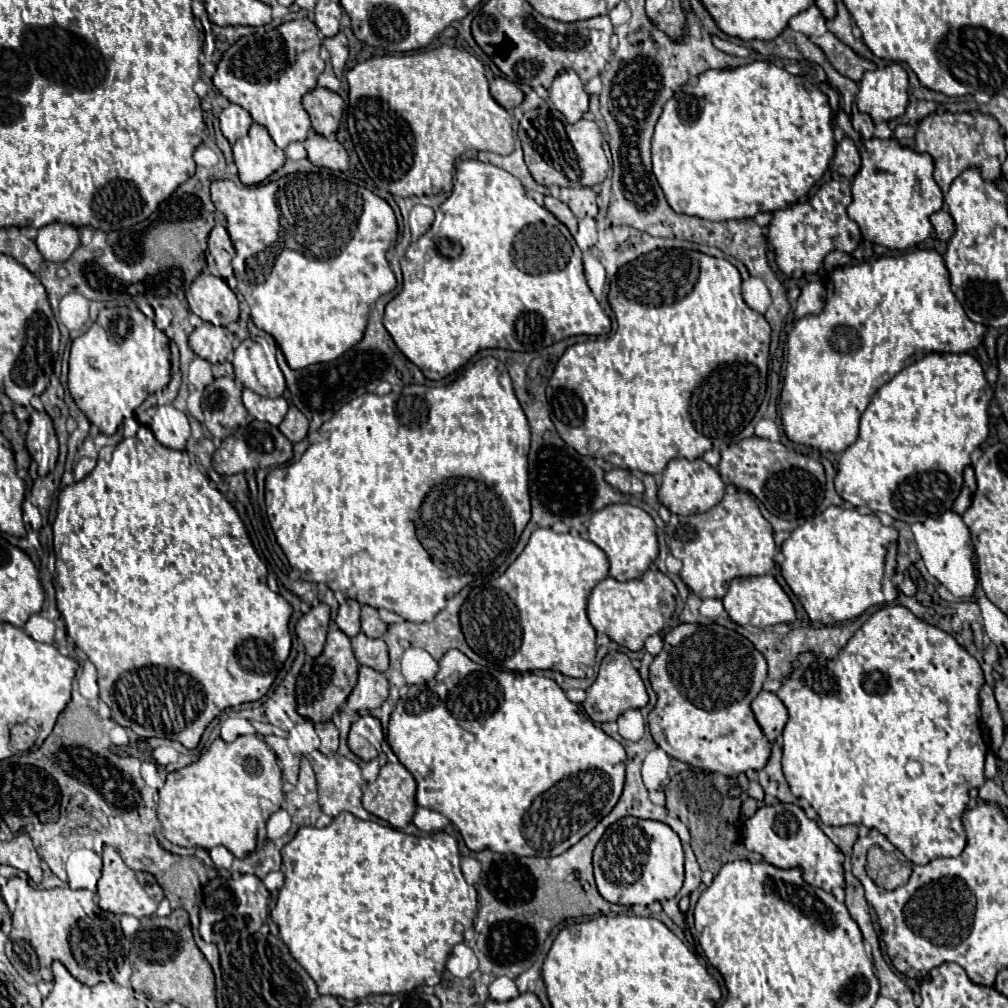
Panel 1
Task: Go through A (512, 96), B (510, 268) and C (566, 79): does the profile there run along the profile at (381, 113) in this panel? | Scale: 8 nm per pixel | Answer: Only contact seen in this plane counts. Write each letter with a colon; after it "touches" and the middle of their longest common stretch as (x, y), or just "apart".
A: touches (496, 100)
B: touches (453, 174)
C: apart

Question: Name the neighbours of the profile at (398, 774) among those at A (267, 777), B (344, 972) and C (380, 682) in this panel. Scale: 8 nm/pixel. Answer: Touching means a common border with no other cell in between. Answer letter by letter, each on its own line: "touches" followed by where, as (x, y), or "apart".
A: apart
B: touches (395, 828)
C: apart

